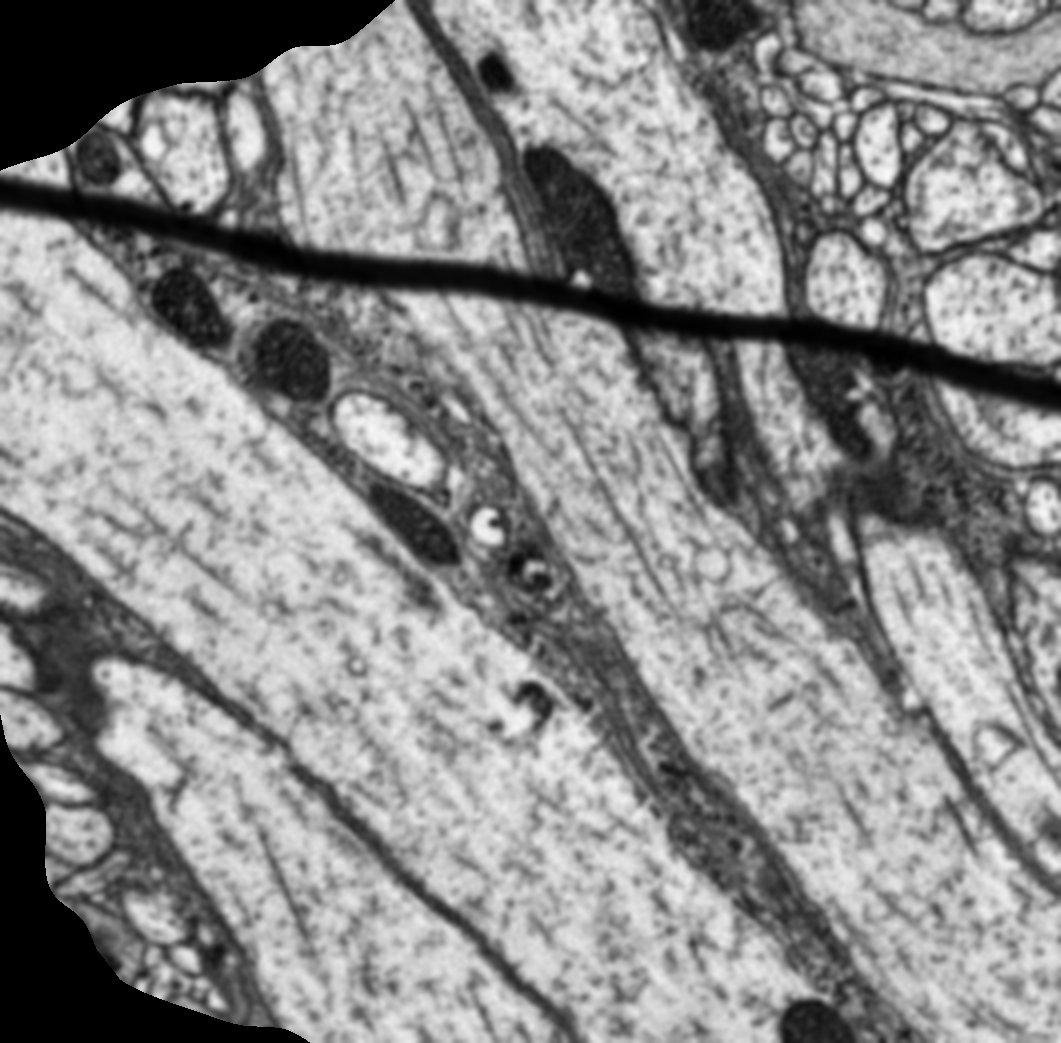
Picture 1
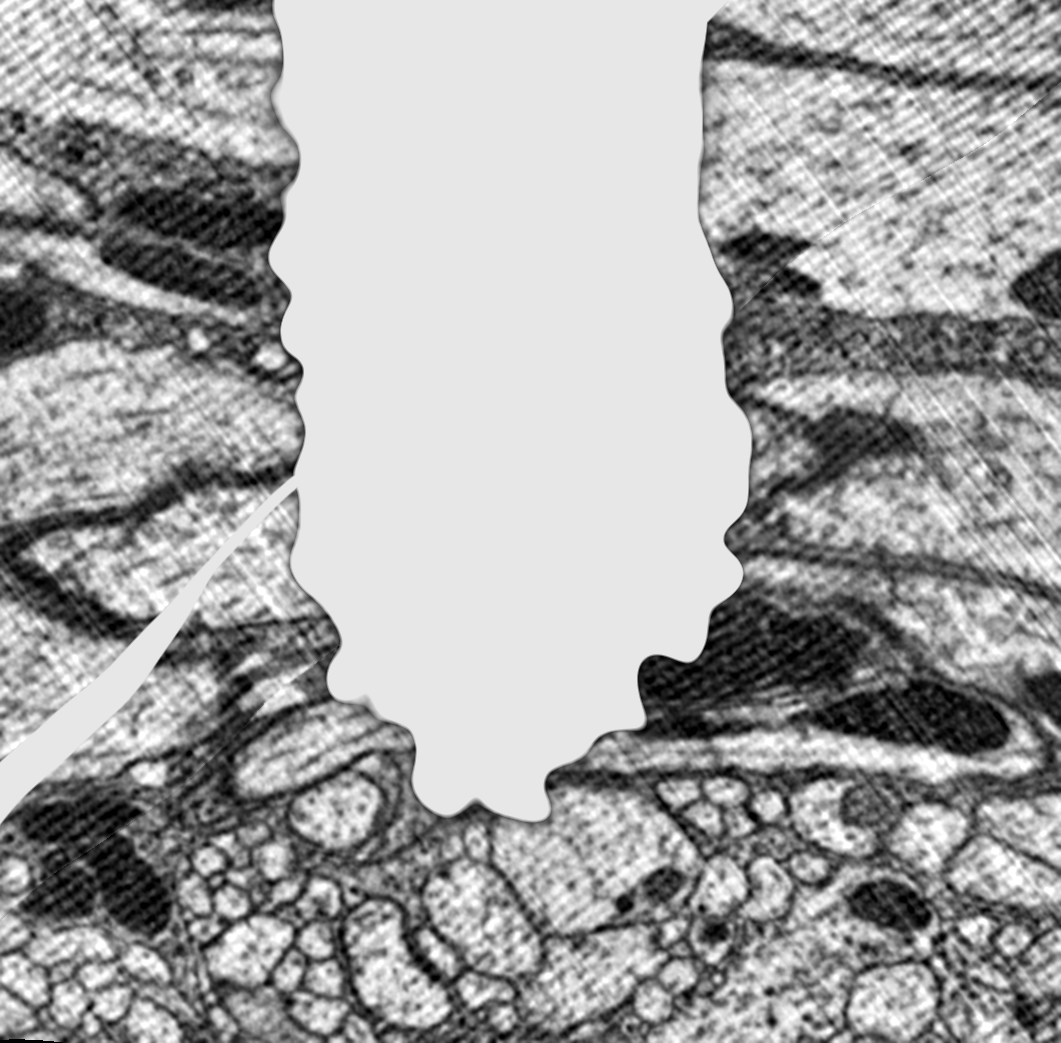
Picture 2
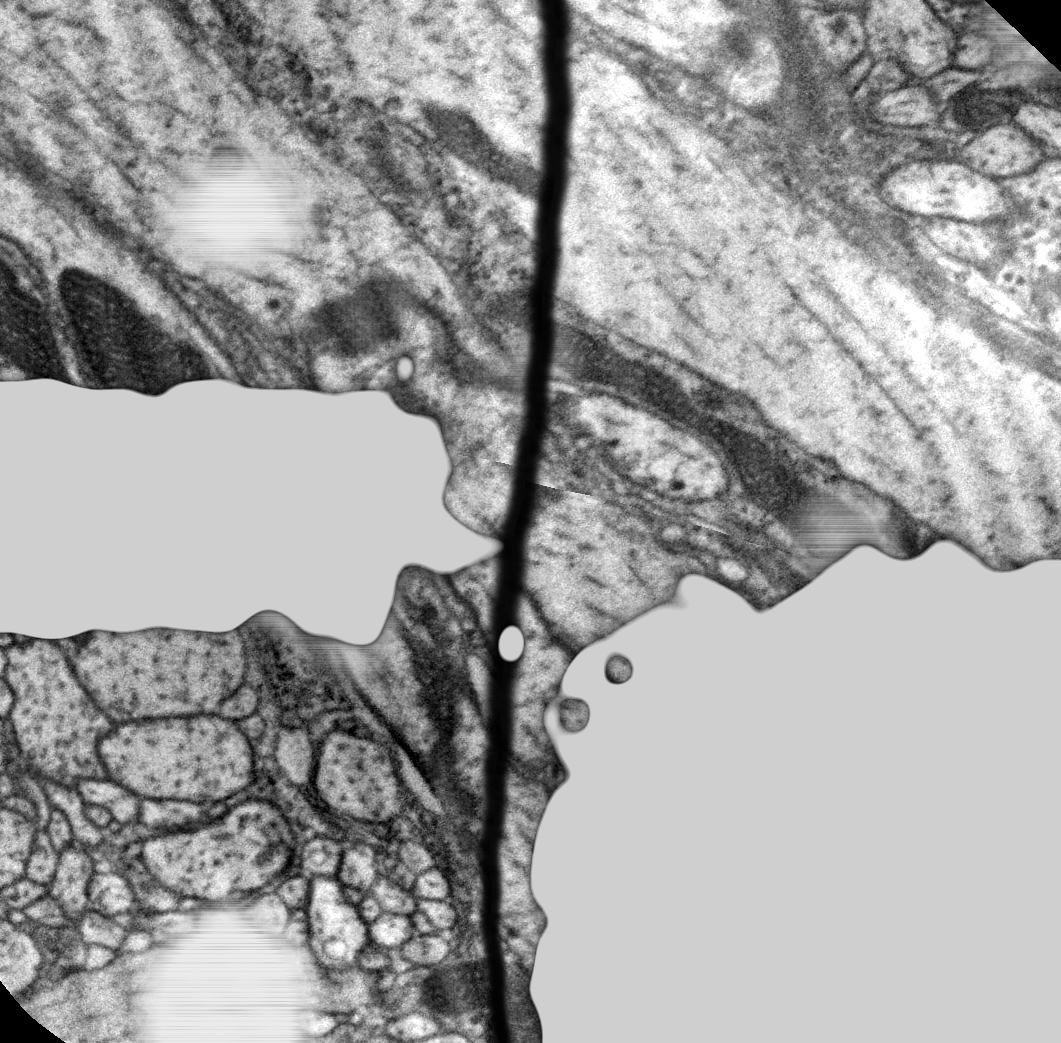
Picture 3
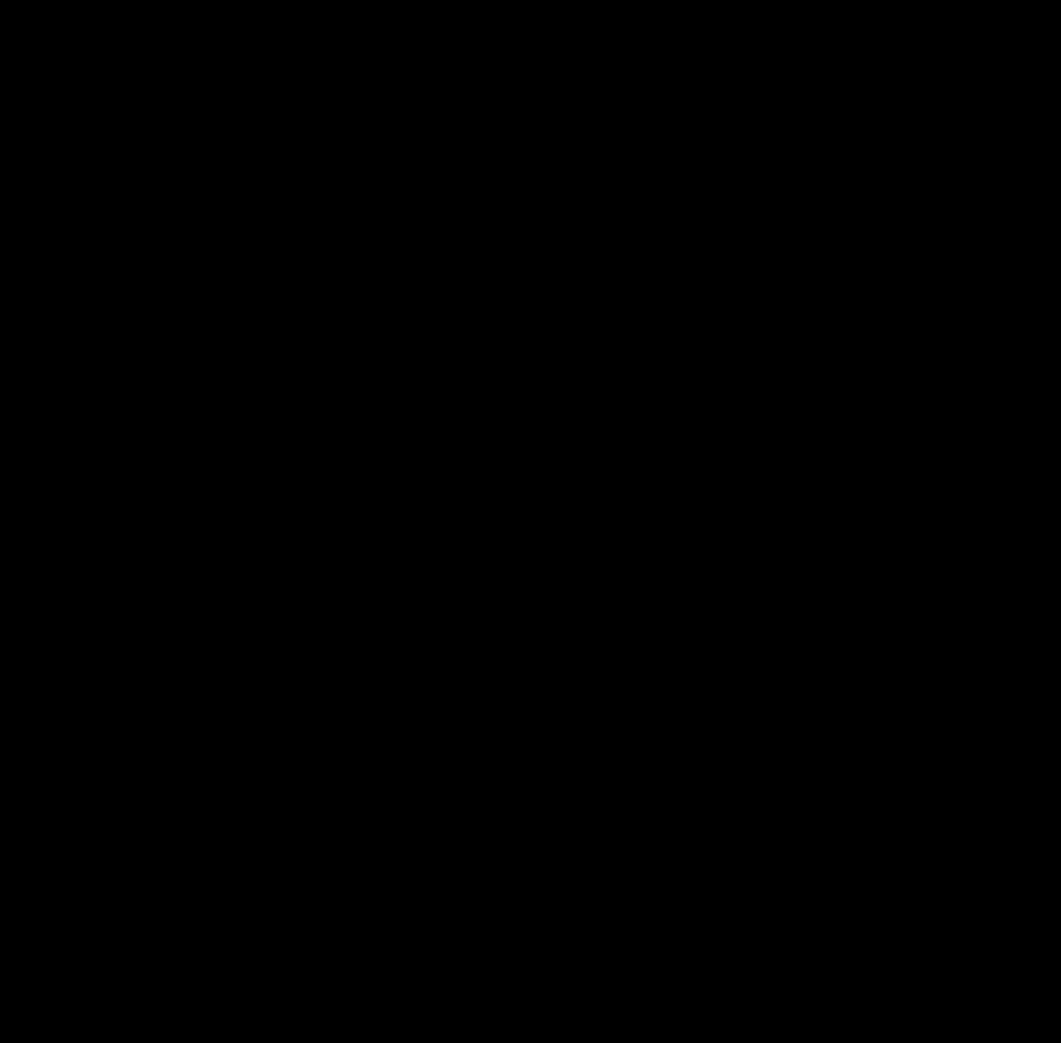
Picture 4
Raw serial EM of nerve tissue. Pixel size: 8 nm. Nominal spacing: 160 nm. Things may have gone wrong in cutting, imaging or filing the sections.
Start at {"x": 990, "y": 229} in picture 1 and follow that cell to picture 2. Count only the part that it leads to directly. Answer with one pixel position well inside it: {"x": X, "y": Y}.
{"x": 393, "y": 985}

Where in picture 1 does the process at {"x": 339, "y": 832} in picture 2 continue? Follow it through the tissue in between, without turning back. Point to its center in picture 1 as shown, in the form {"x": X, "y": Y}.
{"x": 843, "y": 284}

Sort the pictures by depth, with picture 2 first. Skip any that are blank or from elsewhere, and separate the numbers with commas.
2, 3, 1

